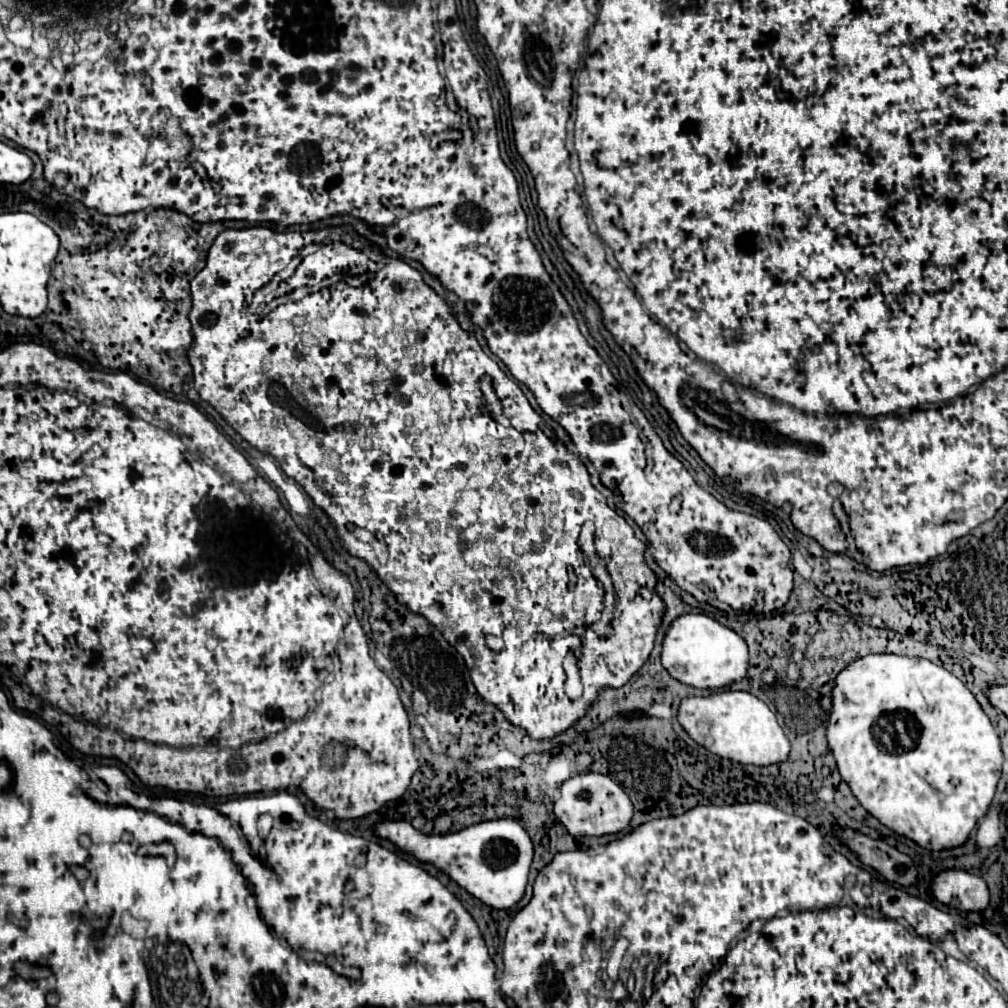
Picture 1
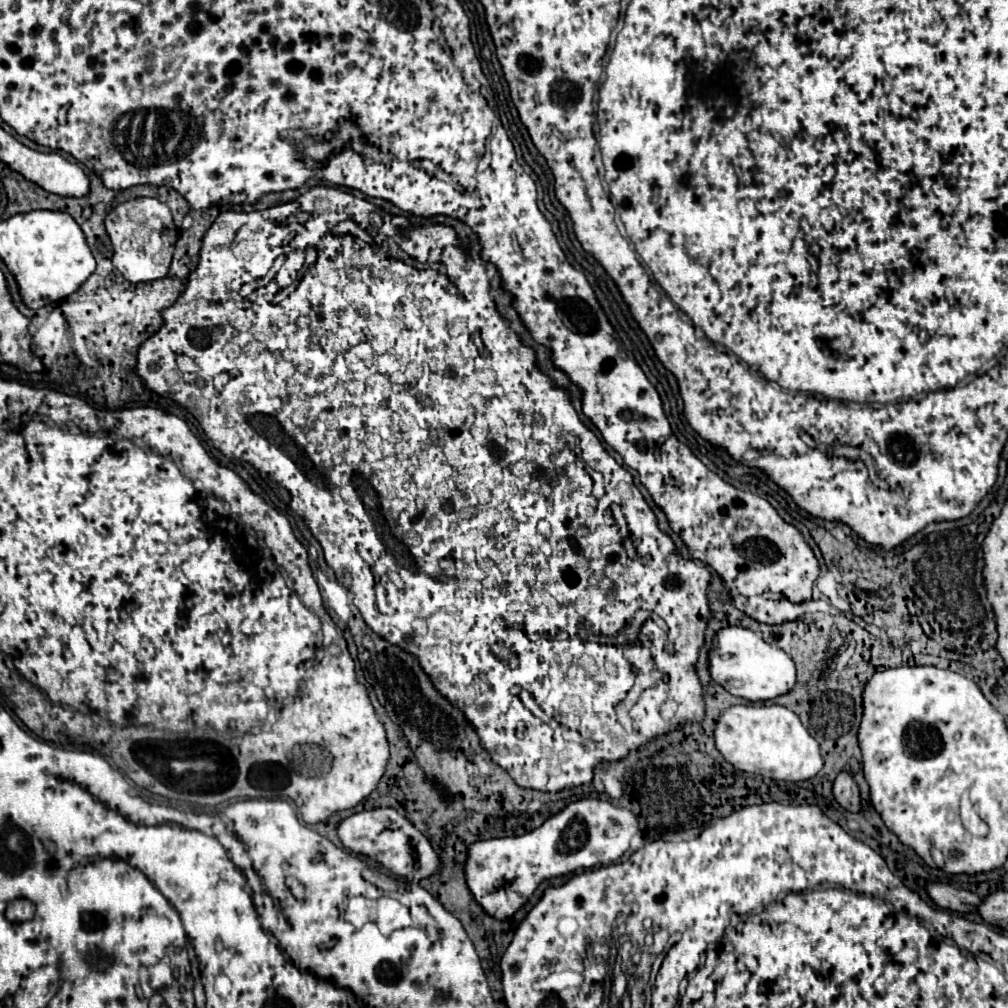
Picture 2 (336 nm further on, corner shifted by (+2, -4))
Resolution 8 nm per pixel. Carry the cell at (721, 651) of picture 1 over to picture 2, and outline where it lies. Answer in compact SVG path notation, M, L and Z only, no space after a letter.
M728 626L716 634L716 648L710 652L710 674L730 694L752 702L782 696L796 684L794 660L784 650L764 642L758 634L742 626Z

